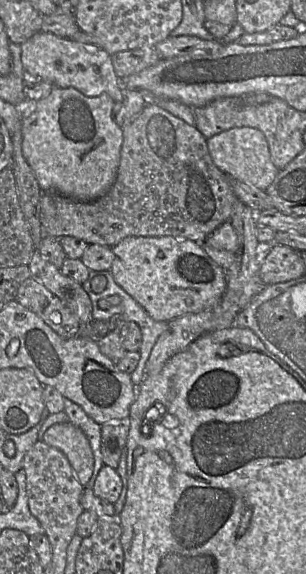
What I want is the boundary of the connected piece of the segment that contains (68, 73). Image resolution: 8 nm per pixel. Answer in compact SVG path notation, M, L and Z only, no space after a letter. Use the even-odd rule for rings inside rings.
M38 32L21 44L21 61L25 71L54 87L72 87L88 97L106 93L115 102L123 99L124 87L115 72L112 56L101 48L88 48L72 39Z

